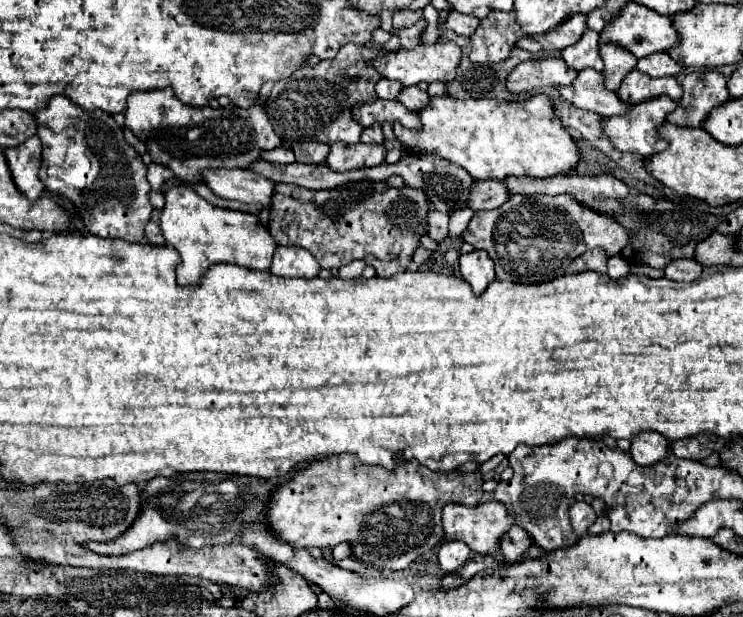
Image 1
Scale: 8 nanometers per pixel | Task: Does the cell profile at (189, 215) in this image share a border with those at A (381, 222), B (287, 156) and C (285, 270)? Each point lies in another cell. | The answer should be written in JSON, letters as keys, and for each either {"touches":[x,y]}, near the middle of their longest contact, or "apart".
{"A":{"touches":[272,237]},"B":"apart","C":{"touches":[272,256]}}

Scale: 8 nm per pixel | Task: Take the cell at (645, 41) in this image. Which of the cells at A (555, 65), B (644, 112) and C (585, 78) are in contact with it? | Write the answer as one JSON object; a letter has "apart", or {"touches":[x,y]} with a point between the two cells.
{"A":"apart","B":"apart","C":"apart"}

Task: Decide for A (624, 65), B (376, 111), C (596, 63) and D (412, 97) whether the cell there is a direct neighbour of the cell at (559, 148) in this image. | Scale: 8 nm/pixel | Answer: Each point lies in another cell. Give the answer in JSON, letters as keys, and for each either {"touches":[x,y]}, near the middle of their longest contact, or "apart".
{"A":"apart","B":{"touches":[409,127]},"C":"apart","D":{"touches":[424,106]}}

